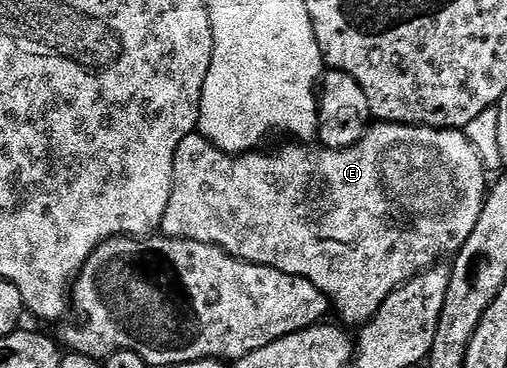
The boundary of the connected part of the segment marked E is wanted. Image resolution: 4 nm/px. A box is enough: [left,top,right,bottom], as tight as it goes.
[160,123,488,327]

